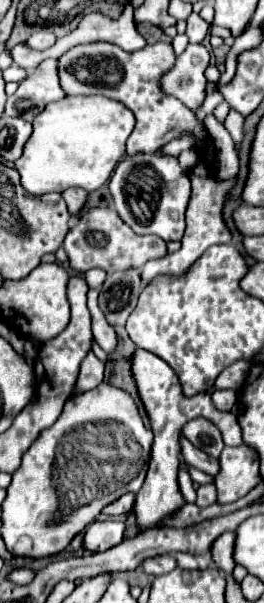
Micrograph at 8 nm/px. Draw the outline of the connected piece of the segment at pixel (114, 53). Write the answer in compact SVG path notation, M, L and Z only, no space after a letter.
M86 43L68 49L58 59L58 77L66 95L104 95L124 103L136 115L136 127L126 143L126 153L158 151L182 131L202 135L202 125L184 103L172 95L162 95L162 75L174 67L174 51L170 43L146 45L140 51L126 53L112 43Z

